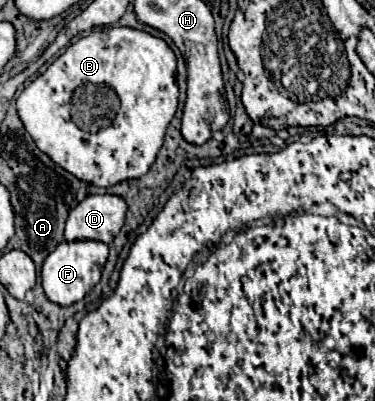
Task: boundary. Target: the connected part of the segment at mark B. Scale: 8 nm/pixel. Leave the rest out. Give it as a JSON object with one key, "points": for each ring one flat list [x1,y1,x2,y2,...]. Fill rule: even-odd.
{"points":[[114,26,114,28,104,28,104,30,94,30,90,36,80,38,78,42,70,44,66,48,66,52,54,60,48,70,44,74,40,74,34,82,30,82,24,92,18,96,16,106,18,106,18,116,26,128,26,132,30,132,34,144,46,154,50,156,50,160,54,160,54,164,58,164,62,170,70,172,72,176,78,176,78,180,94,184,94,186,114,186,120,184,124,180,134,180,134,178,142,178,154,164,158,150,164,144,164,136,166,136,166,128,170,124,170,120,176,114,178,108,179,88,176,83,176,56,174,52,168,48,168,44,162,38,154,38,148,32,140,32,140,30,132,30,132,28,122,28,122,26]]}

